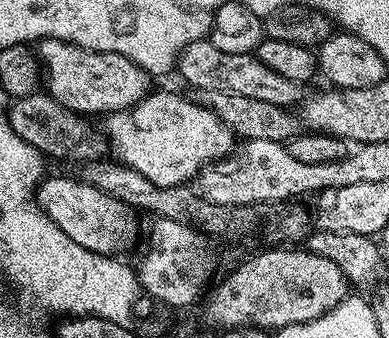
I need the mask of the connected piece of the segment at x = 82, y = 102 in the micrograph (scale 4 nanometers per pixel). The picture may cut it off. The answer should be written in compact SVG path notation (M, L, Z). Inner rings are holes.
M47 37L36 42L35 56L49 96L72 113L118 113L137 105L151 92L148 72L123 55L101 53L98 49L84 49L70 41Z

